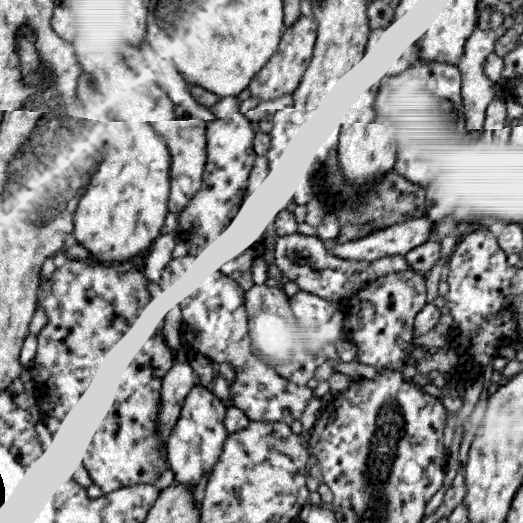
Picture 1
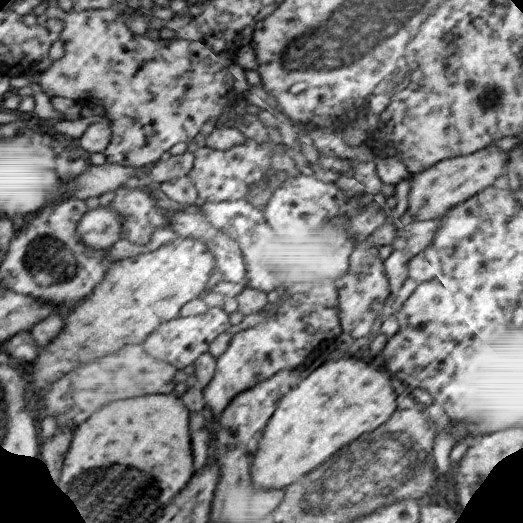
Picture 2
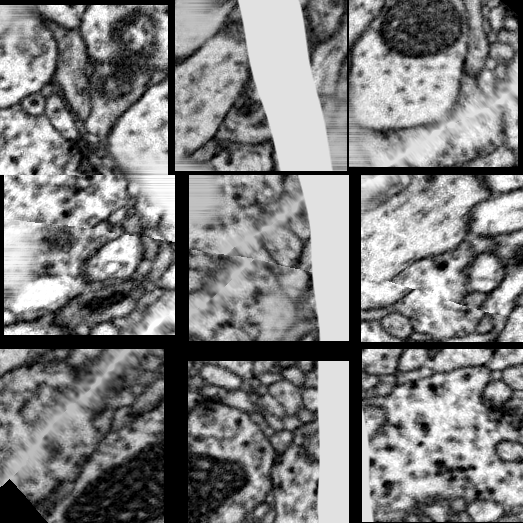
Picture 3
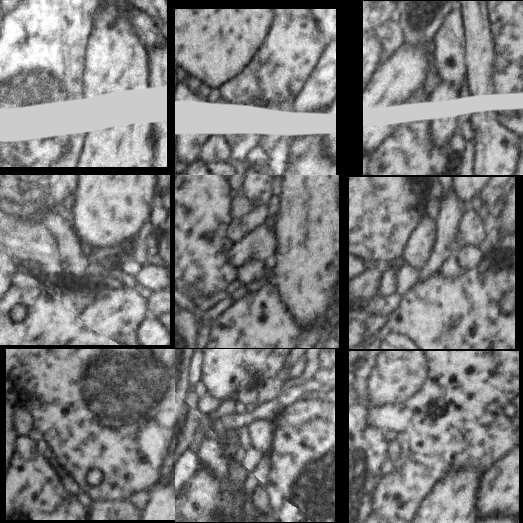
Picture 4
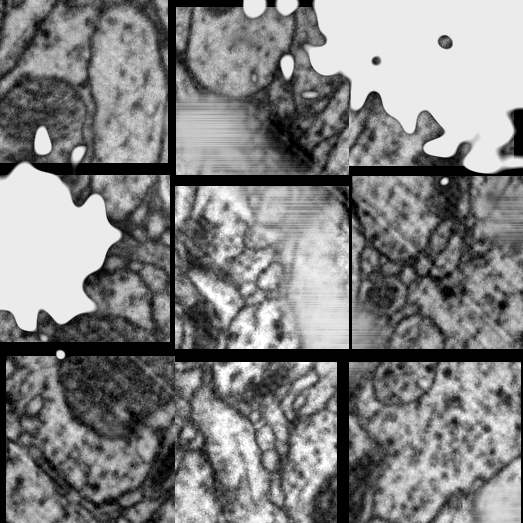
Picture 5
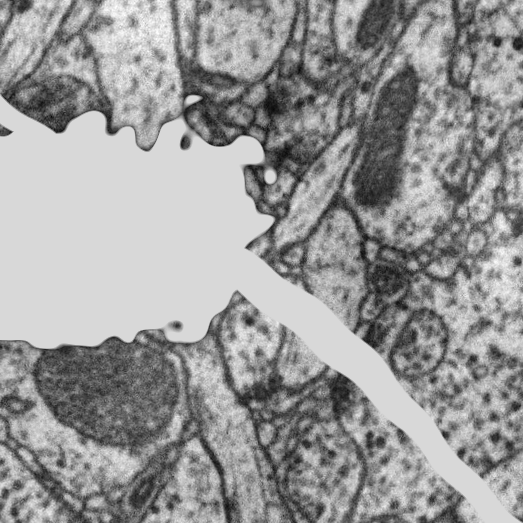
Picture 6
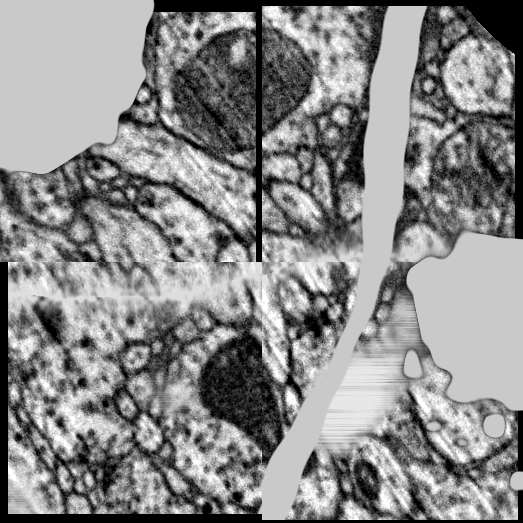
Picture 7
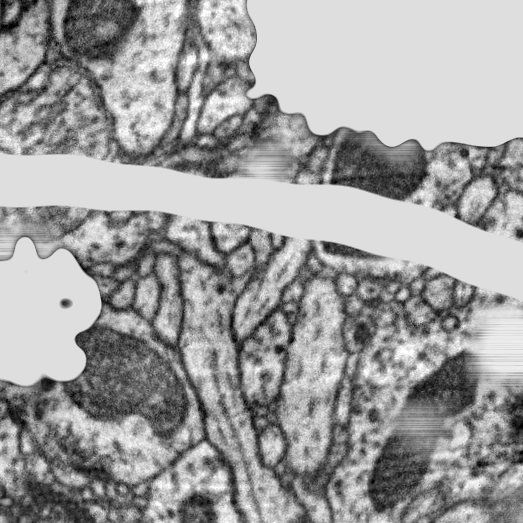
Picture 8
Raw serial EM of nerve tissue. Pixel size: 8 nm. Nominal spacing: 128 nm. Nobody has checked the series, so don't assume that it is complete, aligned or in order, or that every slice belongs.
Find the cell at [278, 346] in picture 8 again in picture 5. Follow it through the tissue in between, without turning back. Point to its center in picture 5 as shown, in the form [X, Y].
[262, 343]

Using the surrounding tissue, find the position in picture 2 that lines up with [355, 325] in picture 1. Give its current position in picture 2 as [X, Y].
[271, 180]

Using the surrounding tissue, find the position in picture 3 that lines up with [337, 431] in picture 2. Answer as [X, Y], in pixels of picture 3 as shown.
[155, 111]

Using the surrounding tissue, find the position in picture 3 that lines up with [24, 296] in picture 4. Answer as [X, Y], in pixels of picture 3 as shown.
[38, 116]

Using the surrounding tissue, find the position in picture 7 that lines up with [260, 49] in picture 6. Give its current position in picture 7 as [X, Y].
[427, 394]

